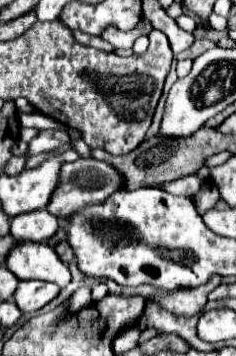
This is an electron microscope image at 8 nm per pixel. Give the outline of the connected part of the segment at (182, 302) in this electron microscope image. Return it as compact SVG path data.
M212 275L206 285L200 287L178 287L174 291L164 291L152 285L138 285L138 287L122 287L114 281L108 281L108 291L114 295L142 295L146 301L154 299L164 309L176 313L176 315L198 315L204 311L204 305L208 301L208 293L220 285L220 277Z

